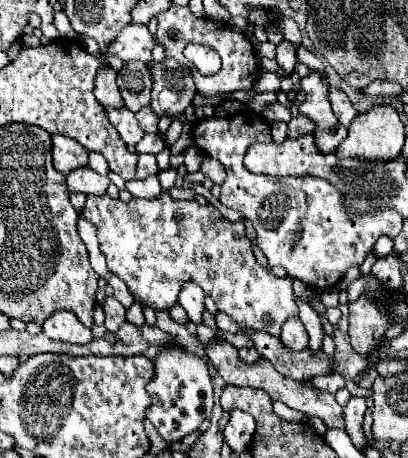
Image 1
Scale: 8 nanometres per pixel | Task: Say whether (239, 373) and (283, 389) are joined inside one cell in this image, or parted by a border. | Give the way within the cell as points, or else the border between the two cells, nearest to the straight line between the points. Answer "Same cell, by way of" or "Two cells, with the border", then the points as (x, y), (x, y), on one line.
Same cell, by way of (262, 373)

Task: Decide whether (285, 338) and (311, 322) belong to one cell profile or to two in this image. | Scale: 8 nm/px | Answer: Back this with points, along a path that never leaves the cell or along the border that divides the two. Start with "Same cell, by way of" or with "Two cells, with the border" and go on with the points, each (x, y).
Two cells, with the border (299, 317), (299, 319), (302, 321), (303, 327), (306, 329), (307, 332), (307, 349)

